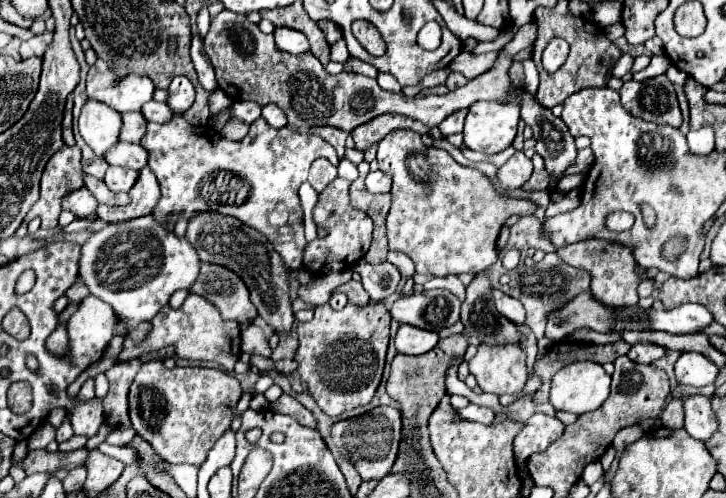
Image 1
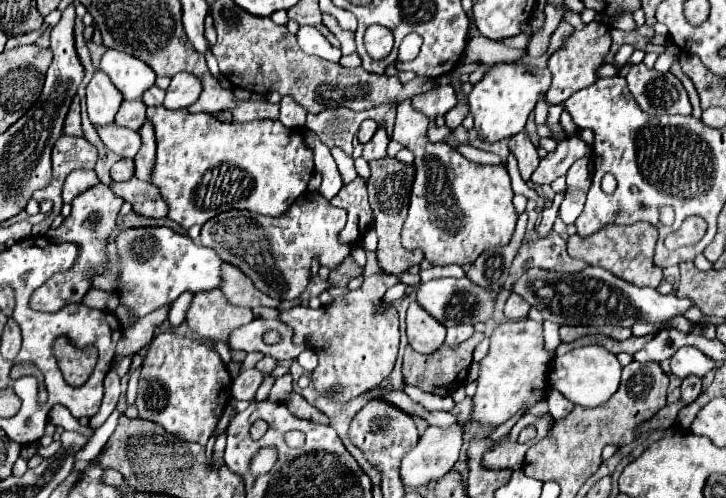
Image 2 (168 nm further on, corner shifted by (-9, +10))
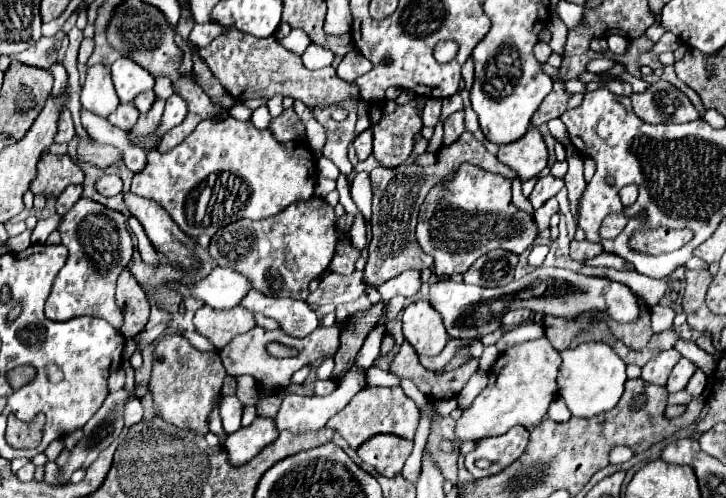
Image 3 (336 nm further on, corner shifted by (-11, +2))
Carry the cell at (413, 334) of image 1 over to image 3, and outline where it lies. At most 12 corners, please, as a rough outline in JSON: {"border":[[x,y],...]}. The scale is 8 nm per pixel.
{"border":[[428,300],[402,310],[404,336],[420,356],[438,356],[448,342]]}

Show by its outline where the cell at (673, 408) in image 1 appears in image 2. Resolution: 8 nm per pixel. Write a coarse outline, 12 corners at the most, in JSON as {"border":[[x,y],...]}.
{"border":[[688,376],[682,380],[682,400],[686,404],[700,396],[702,378]]}

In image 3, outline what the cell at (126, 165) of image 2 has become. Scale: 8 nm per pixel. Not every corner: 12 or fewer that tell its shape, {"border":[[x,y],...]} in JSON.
{"border":[[118,174],[102,176],[96,182],[104,196],[122,192],[122,180]]}

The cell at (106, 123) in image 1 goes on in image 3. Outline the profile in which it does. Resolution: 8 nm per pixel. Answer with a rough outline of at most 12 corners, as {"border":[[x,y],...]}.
{"border":[[108,66],[88,68],[82,108],[108,118],[120,104]]}

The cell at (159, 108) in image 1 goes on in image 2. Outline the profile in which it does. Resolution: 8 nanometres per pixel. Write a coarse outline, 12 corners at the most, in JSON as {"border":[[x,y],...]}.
{"border":[[148,88],[142,94],[146,106],[160,106],[164,90]]}

